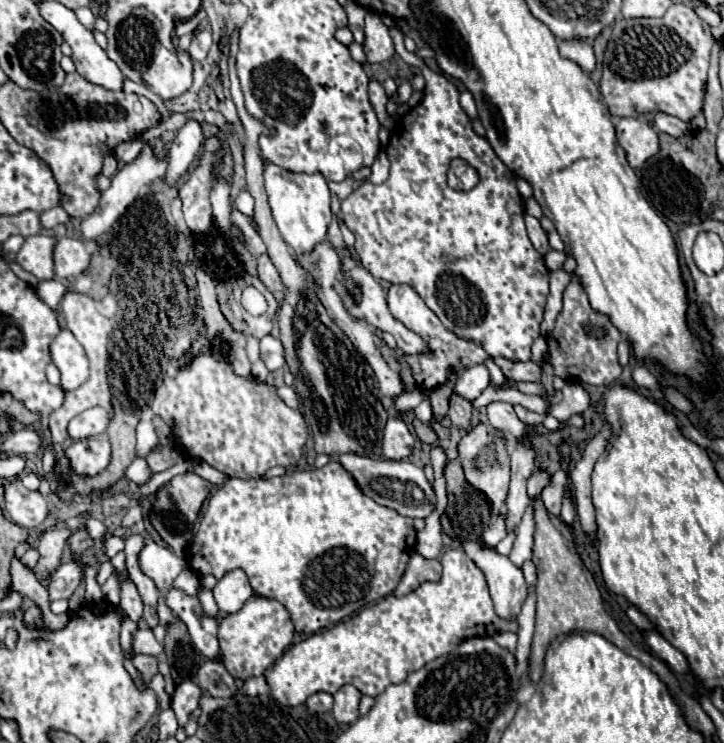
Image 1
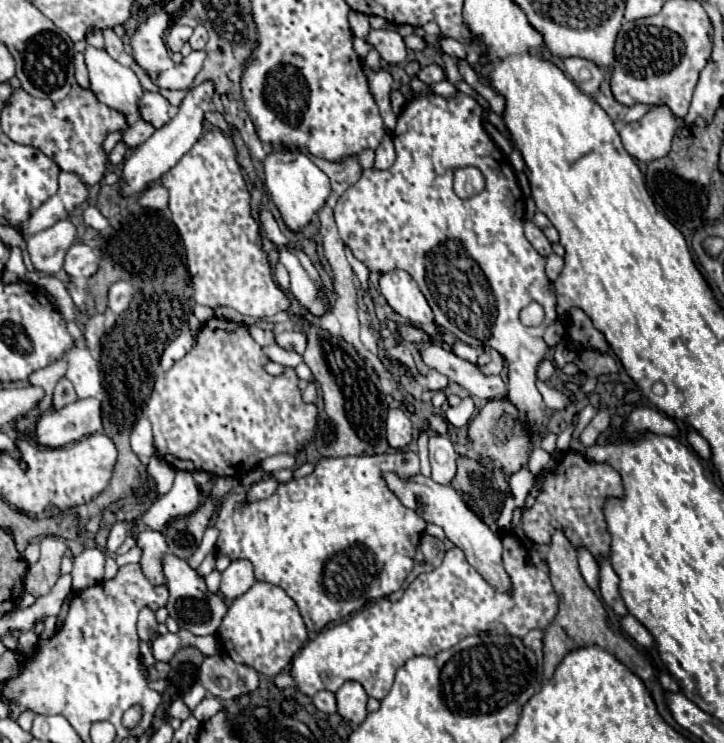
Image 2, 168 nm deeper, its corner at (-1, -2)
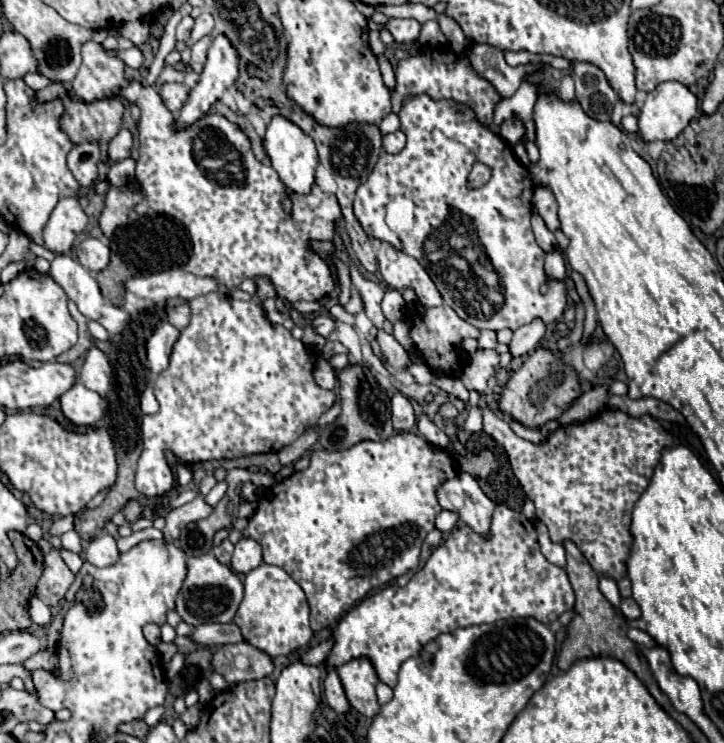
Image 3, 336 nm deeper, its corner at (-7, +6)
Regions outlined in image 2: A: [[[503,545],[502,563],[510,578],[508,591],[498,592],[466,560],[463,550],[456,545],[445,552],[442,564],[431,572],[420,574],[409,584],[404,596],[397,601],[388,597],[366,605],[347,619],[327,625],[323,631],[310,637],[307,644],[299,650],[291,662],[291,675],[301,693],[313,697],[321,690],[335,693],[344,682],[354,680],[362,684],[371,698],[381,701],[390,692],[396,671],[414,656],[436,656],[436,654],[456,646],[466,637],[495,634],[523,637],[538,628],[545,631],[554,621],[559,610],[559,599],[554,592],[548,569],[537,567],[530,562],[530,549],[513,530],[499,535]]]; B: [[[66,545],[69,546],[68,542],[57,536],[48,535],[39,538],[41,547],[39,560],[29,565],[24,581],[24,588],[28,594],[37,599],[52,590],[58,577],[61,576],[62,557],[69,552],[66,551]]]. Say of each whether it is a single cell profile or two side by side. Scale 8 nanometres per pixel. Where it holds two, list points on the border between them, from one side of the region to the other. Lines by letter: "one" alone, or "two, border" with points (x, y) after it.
A: one
B: one

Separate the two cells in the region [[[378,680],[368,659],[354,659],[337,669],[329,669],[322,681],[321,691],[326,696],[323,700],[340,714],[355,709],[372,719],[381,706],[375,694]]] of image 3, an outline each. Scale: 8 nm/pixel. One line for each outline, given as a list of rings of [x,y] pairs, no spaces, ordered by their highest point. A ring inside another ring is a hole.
[[[366,658],[354,659],[337,668],[346,699],[351,709],[357,710],[365,718],[373,718],[380,711],[375,687],[379,683],[372,663]]]
[[[329,669],[325,680],[322,681],[321,691],[324,690],[324,702],[329,704],[334,711],[342,714],[351,709],[346,694],[344,693],[344,687],[342,687],[342,681],[337,674],[337,669]]]

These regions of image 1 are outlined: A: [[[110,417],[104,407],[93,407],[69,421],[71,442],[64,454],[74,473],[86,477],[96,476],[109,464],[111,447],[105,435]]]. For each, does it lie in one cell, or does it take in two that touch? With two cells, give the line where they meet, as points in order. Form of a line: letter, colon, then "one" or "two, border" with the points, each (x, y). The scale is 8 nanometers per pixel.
A: two, border (104, 437), (91, 436), (71, 441)

